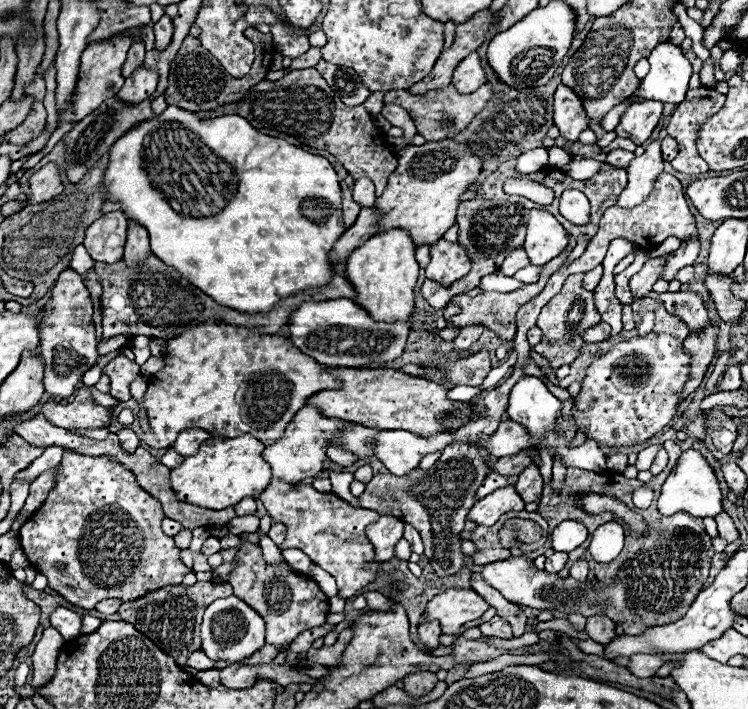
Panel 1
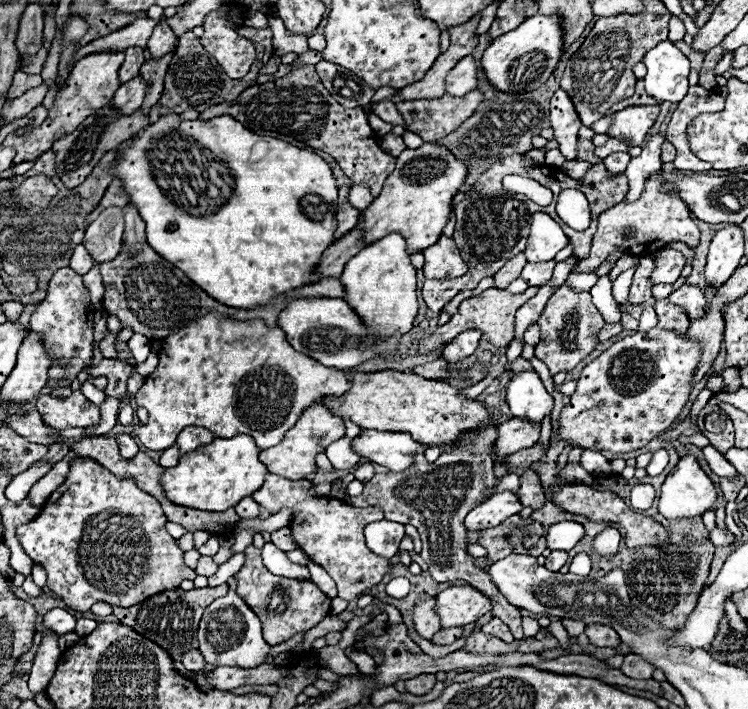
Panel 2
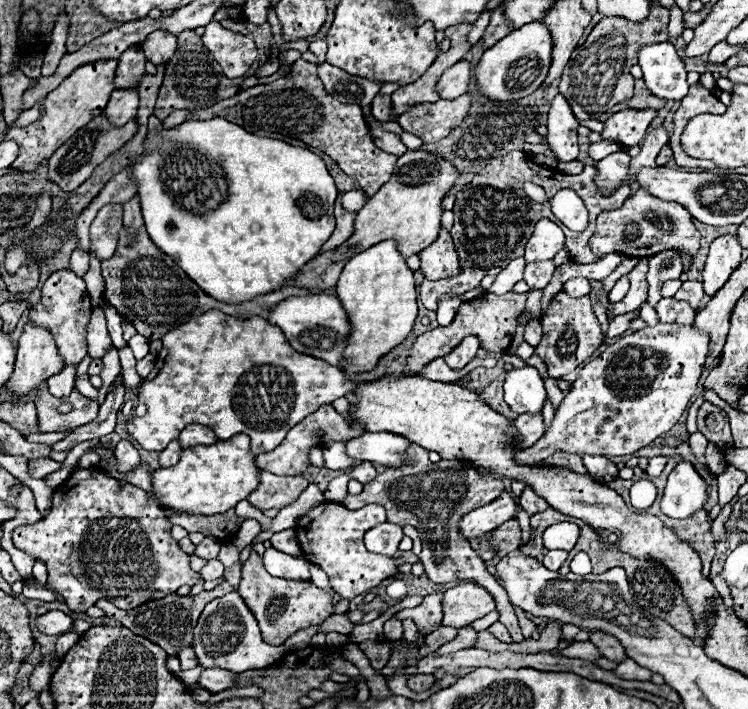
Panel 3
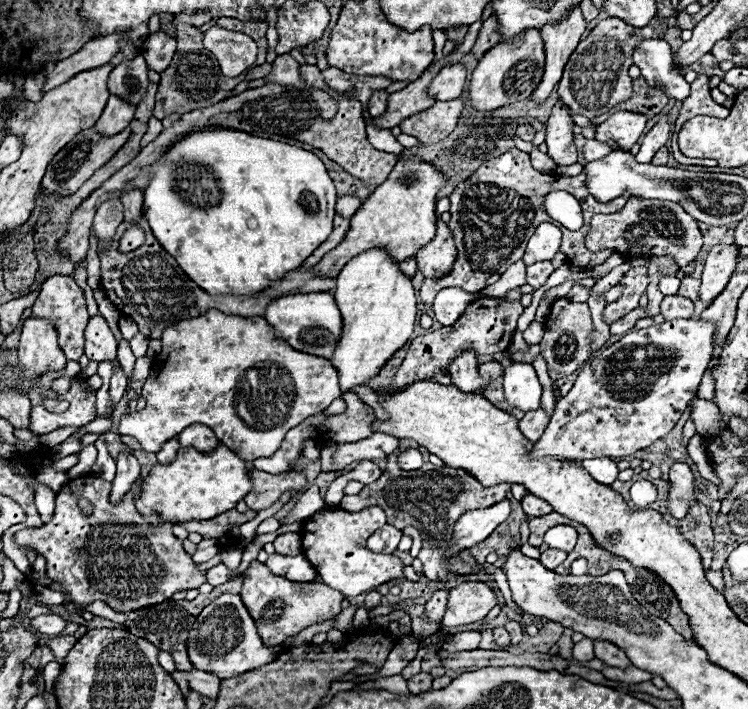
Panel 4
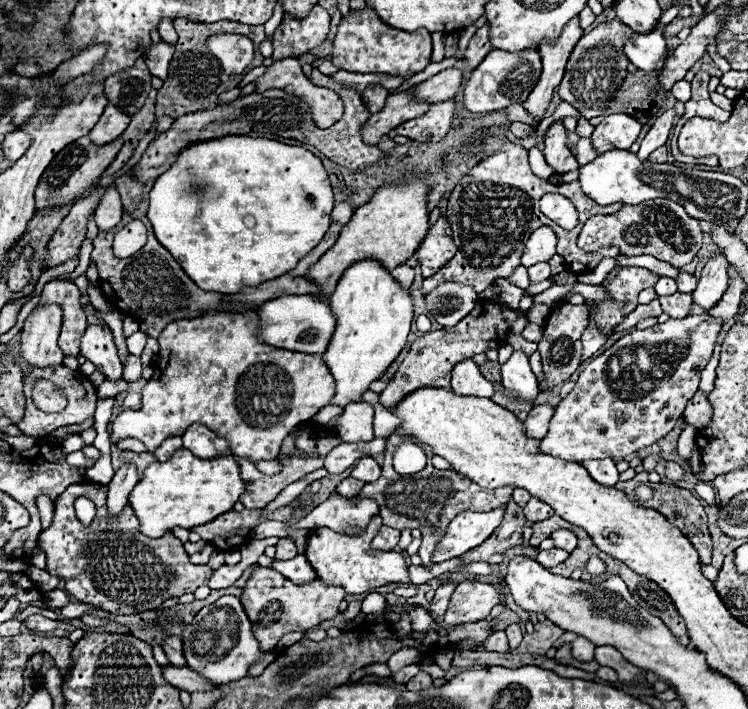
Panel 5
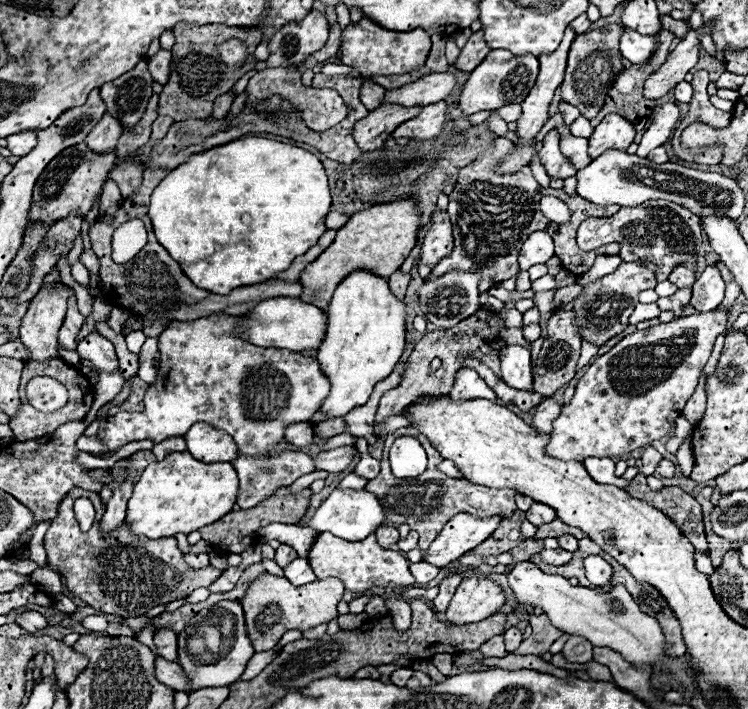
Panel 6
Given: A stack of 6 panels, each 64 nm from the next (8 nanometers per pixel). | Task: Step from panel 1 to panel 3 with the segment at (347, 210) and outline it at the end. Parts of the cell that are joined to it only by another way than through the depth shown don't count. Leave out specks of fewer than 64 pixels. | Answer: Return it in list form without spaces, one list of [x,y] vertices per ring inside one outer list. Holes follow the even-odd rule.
[[[340,192],[338,202],[336,202],[336,230],[334,230],[334,234],[328,238],[326,246],[322,246],[320,252],[332,250],[332,248],[344,244],[344,242],[352,236],[352,232],[354,232],[354,218],[356,218],[356,212],[346,212],[346,210],[340,206],[342,196],[344,196],[344,192]]]

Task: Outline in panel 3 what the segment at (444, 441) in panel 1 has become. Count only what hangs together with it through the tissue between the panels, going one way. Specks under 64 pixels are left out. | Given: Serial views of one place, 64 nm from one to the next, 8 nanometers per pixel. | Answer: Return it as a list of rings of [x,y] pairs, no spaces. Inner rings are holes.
[[[364,432],[358,438],[346,442],[348,456],[356,460],[368,460],[388,468],[400,468],[406,462],[406,450],[410,440],[392,432]]]

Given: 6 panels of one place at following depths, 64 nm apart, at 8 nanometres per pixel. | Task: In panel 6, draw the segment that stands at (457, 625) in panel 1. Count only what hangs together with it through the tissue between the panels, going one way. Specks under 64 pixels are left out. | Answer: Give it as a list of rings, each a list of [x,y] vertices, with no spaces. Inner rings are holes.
[[[464,578],[446,610],[450,624],[474,624],[492,616],[504,604],[502,588],[488,578]]]

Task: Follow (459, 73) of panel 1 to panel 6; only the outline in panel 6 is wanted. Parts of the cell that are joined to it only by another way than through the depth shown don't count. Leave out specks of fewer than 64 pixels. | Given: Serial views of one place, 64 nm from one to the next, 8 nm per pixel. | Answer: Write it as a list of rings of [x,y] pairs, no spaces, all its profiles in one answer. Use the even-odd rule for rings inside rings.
[[[436,72],[406,86],[386,90],[386,98],[382,104],[402,102],[402,106],[428,106],[446,100],[454,92],[454,88],[456,88],[456,74]]]

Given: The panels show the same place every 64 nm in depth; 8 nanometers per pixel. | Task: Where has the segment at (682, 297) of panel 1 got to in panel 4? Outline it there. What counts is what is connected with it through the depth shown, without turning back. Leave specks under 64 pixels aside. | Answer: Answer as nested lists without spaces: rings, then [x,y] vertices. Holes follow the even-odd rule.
[[[682,278],[682,284],[680,284],[680,290],[678,290],[678,296],[684,296],[684,298],[690,298],[692,302],[698,300],[698,292],[700,292],[700,280],[696,278]]]

